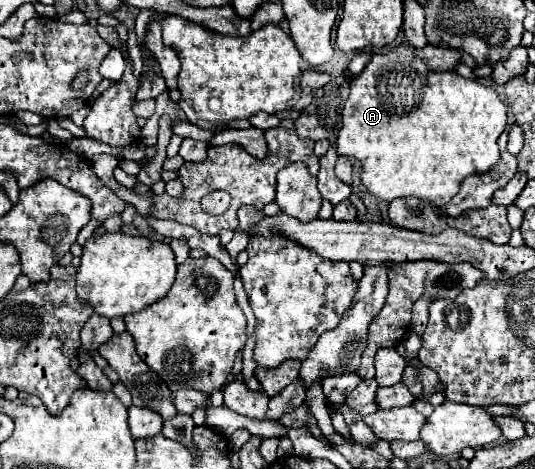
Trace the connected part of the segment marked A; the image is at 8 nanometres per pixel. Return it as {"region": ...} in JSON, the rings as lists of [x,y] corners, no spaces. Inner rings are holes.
{"region":[[[397,43],[397,45],[391,45],[387,47],[391,51],[385,51],[385,53],[373,53],[371,59],[367,61],[365,69],[361,71],[359,77],[355,77],[351,81],[351,93],[345,101],[345,107],[343,107],[343,127],[339,131],[339,139],[337,139],[337,153],[339,155],[345,155],[345,157],[355,157],[363,163],[363,173],[361,173],[361,179],[363,179],[363,185],[379,199],[383,201],[393,201],[397,197],[403,197],[403,195],[415,195],[419,199],[427,199],[429,203],[433,203],[435,207],[443,207],[451,201],[451,197],[457,193],[457,189],[461,187],[463,179],[467,175],[473,175],[473,173],[487,173],[497,161],[499,161],[499,147],[497,147],[497,139],[499,135],[503,133],[505,125],[507,125],[507,105],[505,101],[501,99],[501,95],[495,91],[495,89],[489,89],[485,85],[481,85],[479,81],[473,81],[473,79],[465,79],[461,77],[459,73],[455,71],[429,71],[427,73],[427,65],[425,65],[425,59],[421,59],[409,43]],[[393,47],[401,47],[405,51],[399,51],[397,55],[393,55]],[[393,61],[403,61],[403,69],[395,69]]]}

